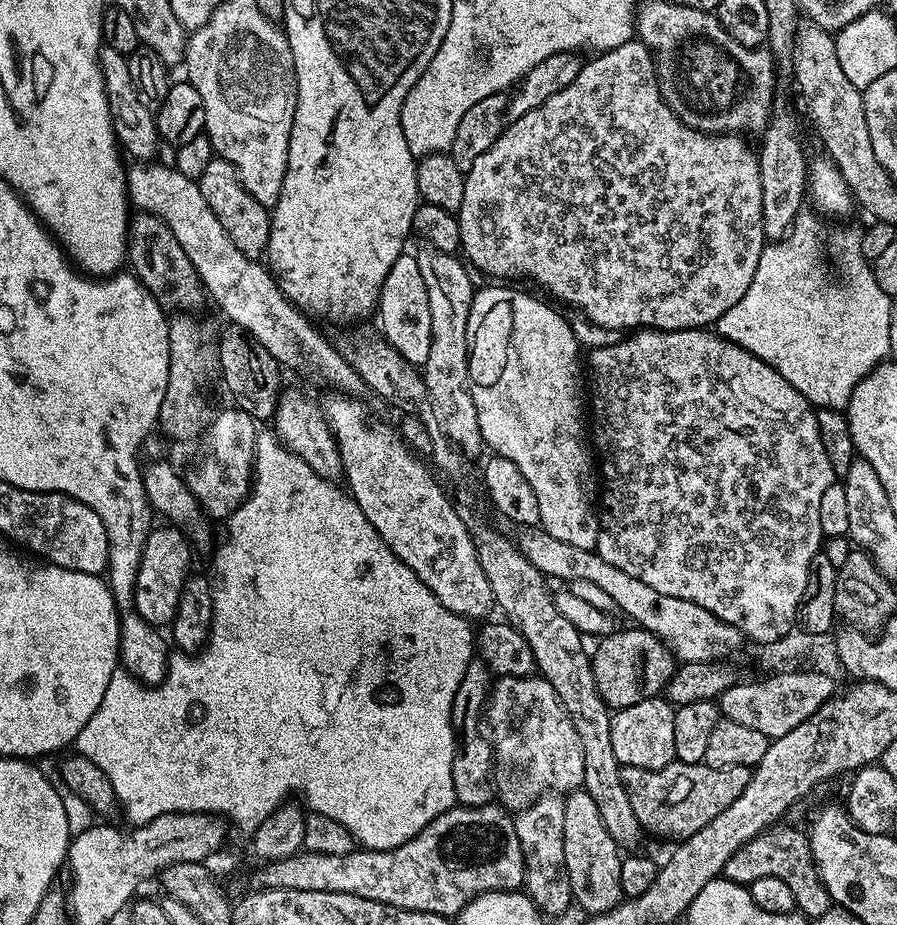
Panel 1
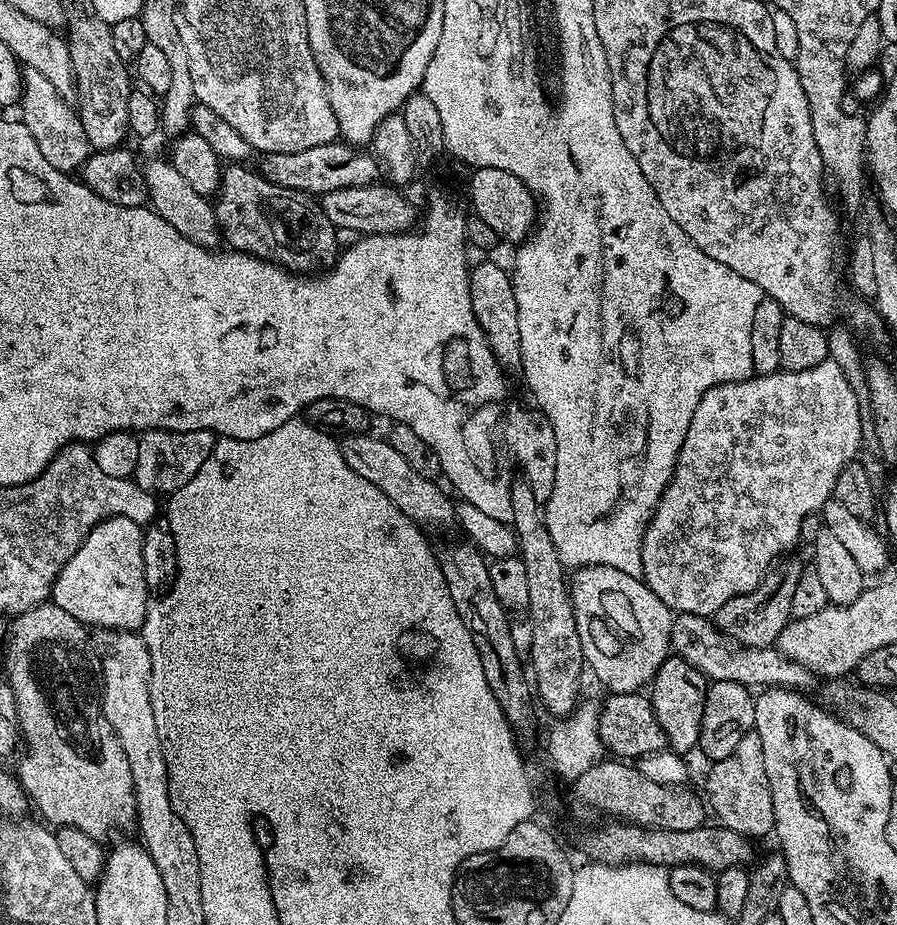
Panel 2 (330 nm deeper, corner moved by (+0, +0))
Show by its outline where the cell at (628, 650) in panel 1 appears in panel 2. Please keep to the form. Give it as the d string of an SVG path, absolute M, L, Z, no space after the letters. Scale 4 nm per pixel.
M788 554L777 560L764 576L764 581L754 590L738 594L730 598L730 602L725 602L715 614L716 628L722 630L722 634L734 638L734 642L742 642L742 646L773 647L788 621L793 619L790 605L794 599L794 589L798 586L798 578L805 570L805 565L799 564L794 557Z

